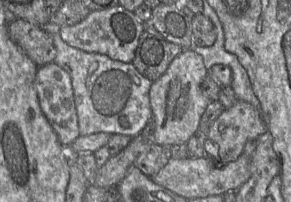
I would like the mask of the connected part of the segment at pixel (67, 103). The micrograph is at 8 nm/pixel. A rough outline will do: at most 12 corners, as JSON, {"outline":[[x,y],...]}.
{"outline":[[55,62],[38,67],[42,112],[62,145],[79,136],[71,76]]}

